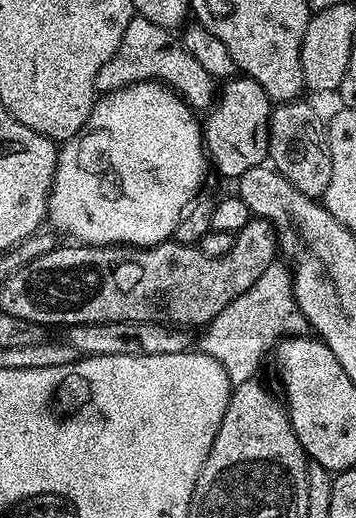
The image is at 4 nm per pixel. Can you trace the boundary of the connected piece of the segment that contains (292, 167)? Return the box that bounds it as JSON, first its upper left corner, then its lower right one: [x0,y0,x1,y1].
[268,99,332,198]

